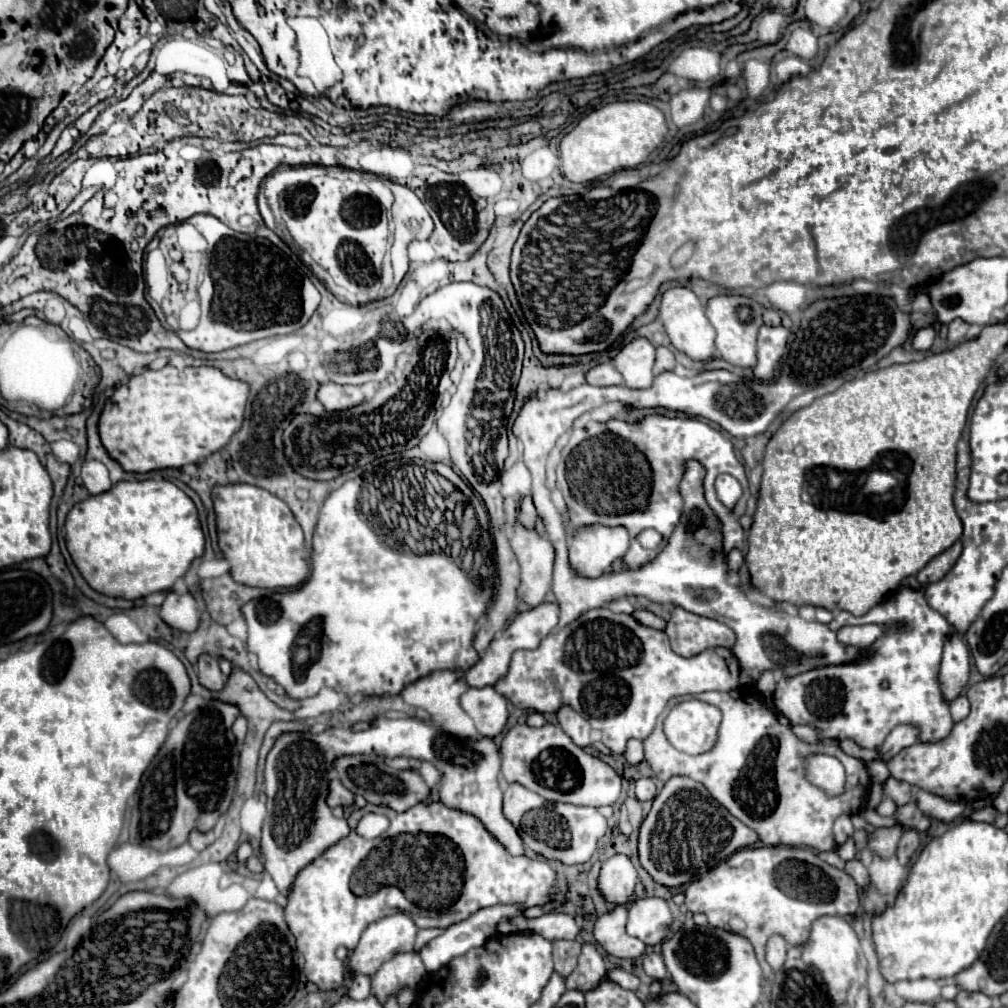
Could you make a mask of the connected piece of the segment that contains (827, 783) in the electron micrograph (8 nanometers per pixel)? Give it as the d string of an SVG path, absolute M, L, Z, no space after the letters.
M827 754L823 756L809 756L805 760L805 776L813 774L817 780L817 788L843 788L845 786L845 769L840 761Z

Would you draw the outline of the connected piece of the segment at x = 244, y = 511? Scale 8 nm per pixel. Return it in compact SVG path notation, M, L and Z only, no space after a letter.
M223 484L215 486L211 492L213 508L215 508L215 526L217 526L217 542L231 566L231 576L235 582L257 588L295 588L303 584L309 576L309 566L303 556L303 530L297 520L291 516L291 510L283 500L273 496L271 492L251 486L251 484Z

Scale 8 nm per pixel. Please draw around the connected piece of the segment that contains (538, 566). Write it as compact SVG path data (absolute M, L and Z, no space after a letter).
M521 522L515 524L511 548L521 566L521 586L517 594L529 608L535 608L551 588L555 548L547 538L537 534L537 530L525 528Z

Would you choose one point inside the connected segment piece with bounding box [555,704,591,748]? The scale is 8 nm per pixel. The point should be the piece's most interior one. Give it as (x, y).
(574, 725)

